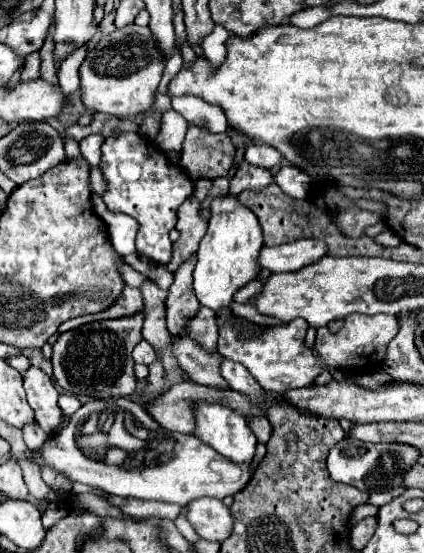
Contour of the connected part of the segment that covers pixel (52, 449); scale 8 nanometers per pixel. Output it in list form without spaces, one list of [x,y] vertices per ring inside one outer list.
[[[82,406],[76,414],[70,416],[64,430],[46,438],[44,446],[38,452],[28,450],[28,454],[30,454],[28,460],[32,464],[36,464],[38,468],[50,466],[52,470],[64,474],[70,482],[82,482],[92,488],[100,488],[108,494],[132,496],[132,498],[142,498],[142,500],[174,502],[174,504],[180,504],[182,508],[194,498],[210,496],[210,498],[222,500],[230,494],[236,494],[246,486],[246,482],[252,476],[250,464],[234,464],[232,460],[216,454],[216,450],[212,450],[208,444],[204,444],[198,436],[180,434],[180,432],[172,432],[174,448],[170,454],[160,456],[160,458],[164,458],[160,464],[150,462],[150,464],[144,464],[142,468],[122,468],[116,464],[106,464],[102,460],[94,460],[94,458],[86,456],[80,450],[80,446],[76,444],[76,436],[80,432],[78,424],[82,424],[88,418],[88,414],[90,412],[86,412]]]

